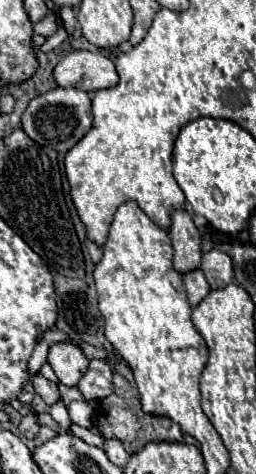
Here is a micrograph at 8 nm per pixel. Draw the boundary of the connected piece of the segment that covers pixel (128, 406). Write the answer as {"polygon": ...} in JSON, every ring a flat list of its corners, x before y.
{"polygon":[[114,376,114,392,100,400,100,408,96,414,96,426,104,438,118,438,128,454,134,454,138,448,152,440,166,440,166,442,182,442,180,426,168,416,156,416,142,412,138,390,128,390,130,384,124,376]]}

